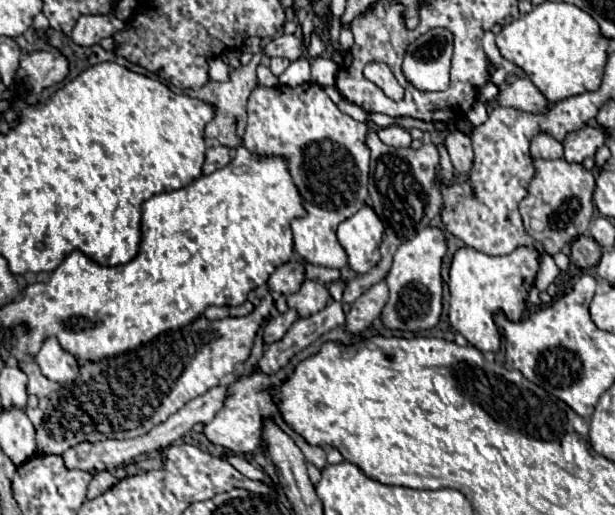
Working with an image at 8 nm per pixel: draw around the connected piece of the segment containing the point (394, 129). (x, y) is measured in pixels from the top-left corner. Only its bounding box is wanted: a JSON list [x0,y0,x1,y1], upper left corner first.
[377,125,411,147]

